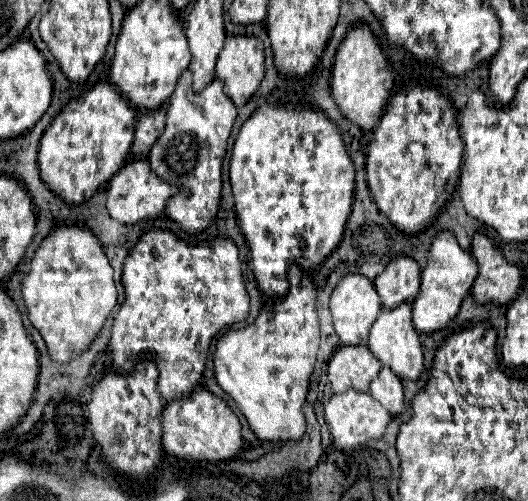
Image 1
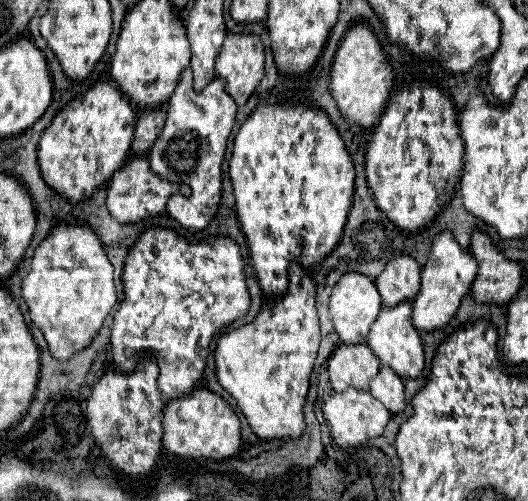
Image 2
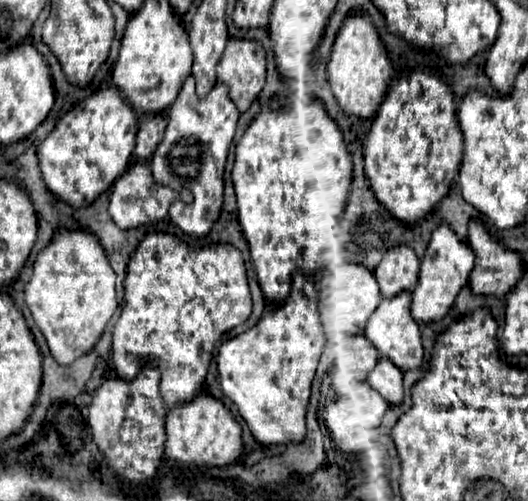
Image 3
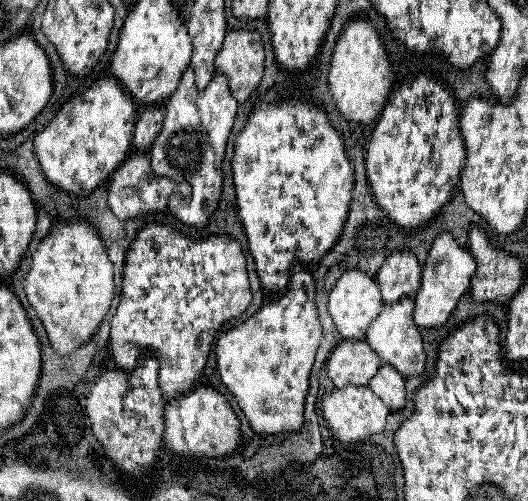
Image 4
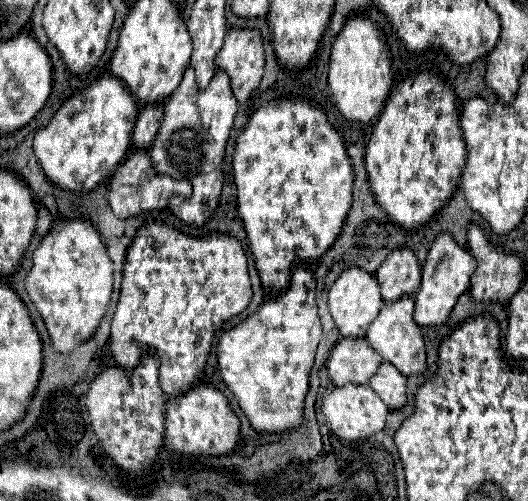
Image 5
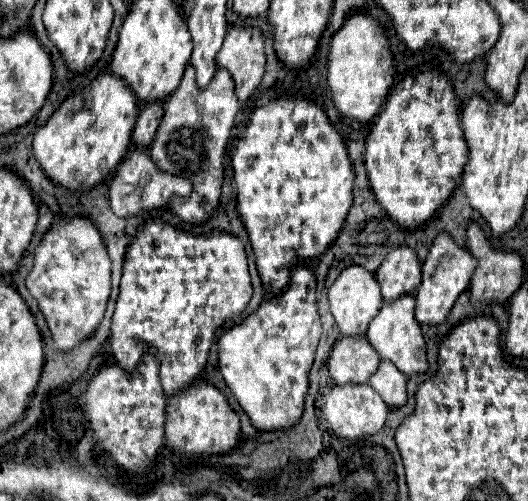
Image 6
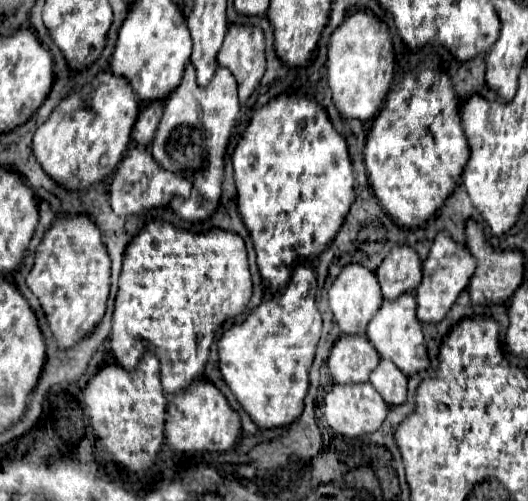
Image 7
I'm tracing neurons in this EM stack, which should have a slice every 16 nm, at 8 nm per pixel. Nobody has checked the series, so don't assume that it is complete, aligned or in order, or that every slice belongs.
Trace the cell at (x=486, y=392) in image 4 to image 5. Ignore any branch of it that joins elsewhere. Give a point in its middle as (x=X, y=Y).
(x=479, y=454)

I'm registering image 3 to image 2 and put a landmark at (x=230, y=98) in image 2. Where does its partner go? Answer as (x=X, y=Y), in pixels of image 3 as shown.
(x=232, y=106)

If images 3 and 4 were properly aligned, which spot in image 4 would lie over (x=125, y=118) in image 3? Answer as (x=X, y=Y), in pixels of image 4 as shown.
(x=123, y=110)

